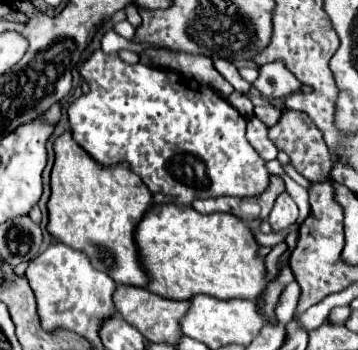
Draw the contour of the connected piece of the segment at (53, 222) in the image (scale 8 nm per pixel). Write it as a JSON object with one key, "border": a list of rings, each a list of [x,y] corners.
{"border":[[[68,131],[56,139],[54,151],[56,161],[50,175],[52,195],[46,225],[50,235],[72,249],[84,251],[92,265],[108,273],[116,283],[146,287],[150,279],[140,261],[134,233],[144,213],[152,207],[148,187],[130,169],[124,169],[124,165],[120,165],[120,169],[100,169],[100,165],[92,165]]]}

